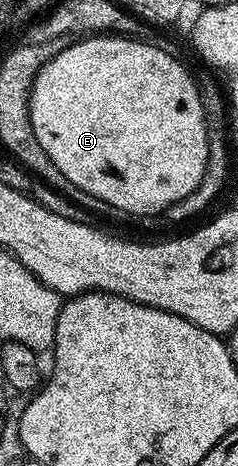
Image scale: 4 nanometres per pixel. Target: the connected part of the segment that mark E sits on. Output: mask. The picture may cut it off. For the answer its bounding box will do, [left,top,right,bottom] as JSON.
[30,36,208,216]

